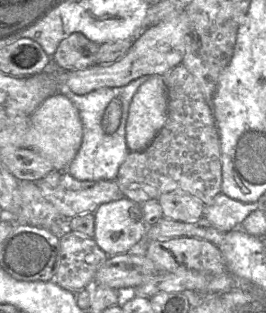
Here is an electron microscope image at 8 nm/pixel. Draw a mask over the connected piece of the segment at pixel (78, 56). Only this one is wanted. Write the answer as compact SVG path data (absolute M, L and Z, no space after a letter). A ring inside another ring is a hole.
M74 33L61 41L51 62L60 71L84 70L97 64L98 50L99 44Z

